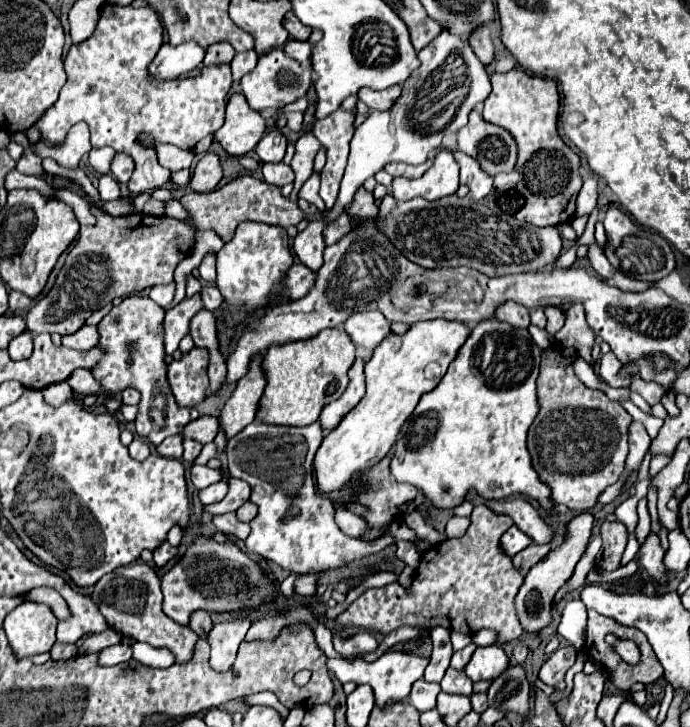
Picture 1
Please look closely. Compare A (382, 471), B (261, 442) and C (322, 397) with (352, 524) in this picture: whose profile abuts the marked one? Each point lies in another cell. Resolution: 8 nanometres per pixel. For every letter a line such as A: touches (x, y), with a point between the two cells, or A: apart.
A: touches (368, 525)
B: touches (340, 529)
C: apart

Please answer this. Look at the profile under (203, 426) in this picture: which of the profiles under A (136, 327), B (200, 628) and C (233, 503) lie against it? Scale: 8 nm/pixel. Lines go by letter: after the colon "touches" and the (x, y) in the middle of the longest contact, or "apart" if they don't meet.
A: touches (184, 426)
B: apart
C: apart

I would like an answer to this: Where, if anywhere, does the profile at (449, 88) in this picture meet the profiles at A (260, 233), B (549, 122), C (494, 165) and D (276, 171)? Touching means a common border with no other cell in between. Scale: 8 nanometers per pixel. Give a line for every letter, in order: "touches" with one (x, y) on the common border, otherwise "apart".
A: touches (292, 252)
B: touches (491, 89)
C: touches (466, 122)
D: apart

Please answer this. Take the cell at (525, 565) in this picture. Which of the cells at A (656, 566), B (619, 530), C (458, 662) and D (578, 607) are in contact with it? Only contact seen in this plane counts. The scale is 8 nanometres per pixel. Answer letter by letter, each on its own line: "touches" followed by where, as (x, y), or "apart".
A: apart
B: apart
C: apart
D: apart

